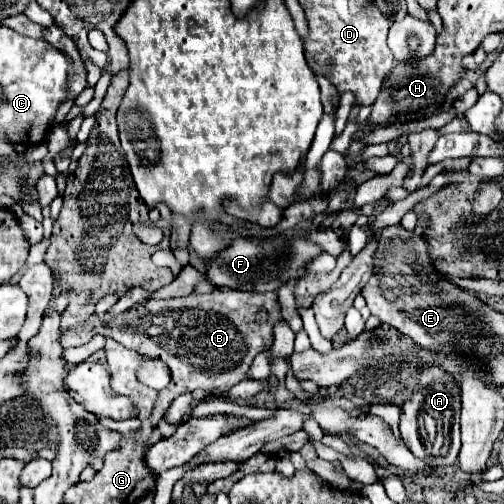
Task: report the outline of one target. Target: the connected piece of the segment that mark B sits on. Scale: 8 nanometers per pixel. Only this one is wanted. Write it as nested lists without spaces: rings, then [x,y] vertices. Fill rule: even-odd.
[[[226,288],[210,294],[190,294],[184,298],[146,300],[118,316],[104,314],[100,334],[104,338],[116,338],[116,342],[128,346],[130,350],[160,358],[168,364],[172,382],[158,394],[150,420],[156,428],[172,400],[184,394],[184,390],[228,390],[240,380],[246,380],[254,356],[272,344],[272,328],[278,320],[282,320],[282,314],[274,292],[250,294]],[[260,310],[270,310],[266,322],[256,320]],[[180,326],[188,326],[188,338],[186,334],[180,334]]]

